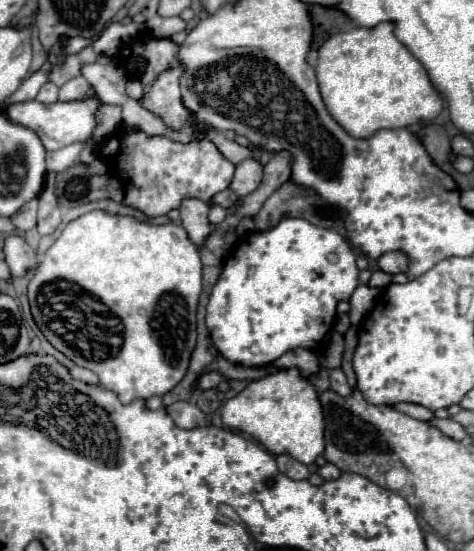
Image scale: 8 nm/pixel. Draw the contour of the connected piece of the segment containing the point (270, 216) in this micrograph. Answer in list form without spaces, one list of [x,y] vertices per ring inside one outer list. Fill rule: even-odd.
[[[292,181],[284,183],[254,217],[256,229],[268,229],[276,225],[282,217],[304,217],[312,221],[312,225],[320,227],[338,227],[340,225],[340,209],[326,203],[312,189],[296,185]]]

